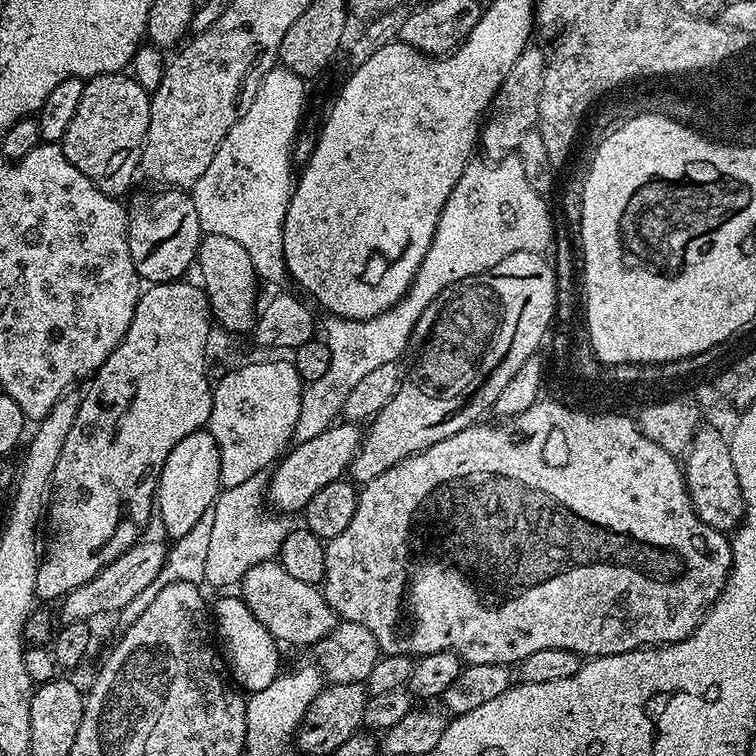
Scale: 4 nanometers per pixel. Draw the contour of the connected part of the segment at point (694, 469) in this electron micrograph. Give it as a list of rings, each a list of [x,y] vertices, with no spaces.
[[[700,426],[693,434],[686,451],[688,465],[683,465],[684,480],[688,483],[688,496],[694,510],[706,526],[725,534],[739,528],[744,519],[744,499],[738,486],[738,474],[734,470],[731,443],[716,428]]]

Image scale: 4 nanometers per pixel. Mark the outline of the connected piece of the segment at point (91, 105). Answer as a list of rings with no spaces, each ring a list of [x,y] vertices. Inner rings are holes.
[[[107,72],[91,77],[85,83],[78,110],[74,110],[74,118],[70,118],[62,147],[70,163],[78,166],[78,170],[82,170],[82,174],[102,190],[102,194],[113,198],[129,195],[128,187],[138,176],[140,155],[150,126],[151,105],[150,93],[142,90],[142,86],[124,72]]]

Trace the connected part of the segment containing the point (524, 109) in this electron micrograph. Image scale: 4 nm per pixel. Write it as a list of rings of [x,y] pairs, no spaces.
[[[528,45],[518,61],[514,62],[510,72],[503,79],[481,127],[480,148],[487,161],[499,163],[505,157],[515,153],[522,136],[531,131],[539,121],[540,94],[544,85],[544,70],[548,62],[544,60],[543,52],[535,46]]]

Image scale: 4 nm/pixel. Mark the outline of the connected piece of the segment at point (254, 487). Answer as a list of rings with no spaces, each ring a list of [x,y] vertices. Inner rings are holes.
[[[263,475],[250,478],[246,482],[242,482],[233,488],[224,488],[219,493],[214,508],[214,526],[211,527],[210,547],[207,549],[206,570],[204,579],[208,584],[212,583],[214,587],[220,588],[223,584],[235,585],[241,577],[246,574],[246,570],[250,570],[254,566],[258,566],[262,562],[273,559],[279,553],[283,544],[284,536],[289,531],[289,525],[284,525],[279,520],[281,517],[263,516],[260,513],[260,500],[265,499],[266,480]]]

